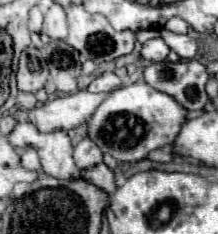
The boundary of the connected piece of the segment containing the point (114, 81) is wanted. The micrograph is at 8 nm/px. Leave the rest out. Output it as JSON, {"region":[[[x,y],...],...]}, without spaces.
{"region":[[[102,73],[100,77],[96,77],[88,85],[88,91],[92,91],[92,93],[110,93],[110,91],[118,89],[120,85],[122,85],[122,81],[114,73]]]}

